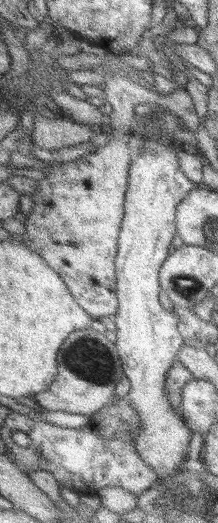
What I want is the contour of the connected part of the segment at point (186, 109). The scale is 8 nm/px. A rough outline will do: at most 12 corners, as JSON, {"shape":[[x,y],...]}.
{"shape":[[108,74],[110,141],[44,167],[26,245],[94,319],[116,264],[138,104],[199,125],[191,97]]}

